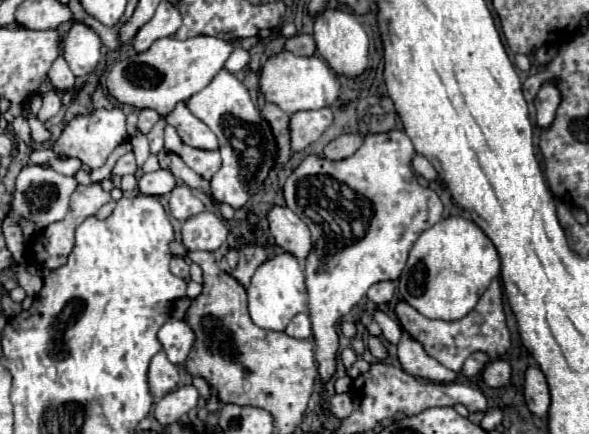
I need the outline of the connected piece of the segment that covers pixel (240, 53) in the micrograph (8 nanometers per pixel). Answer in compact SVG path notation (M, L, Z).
M235 48L233 54L229 56L229 60L225 62L225 70L229 70L231 74L235 74L235 72L243 70L247 66L247 62L249 62L249 52L243 50L243 48Z

